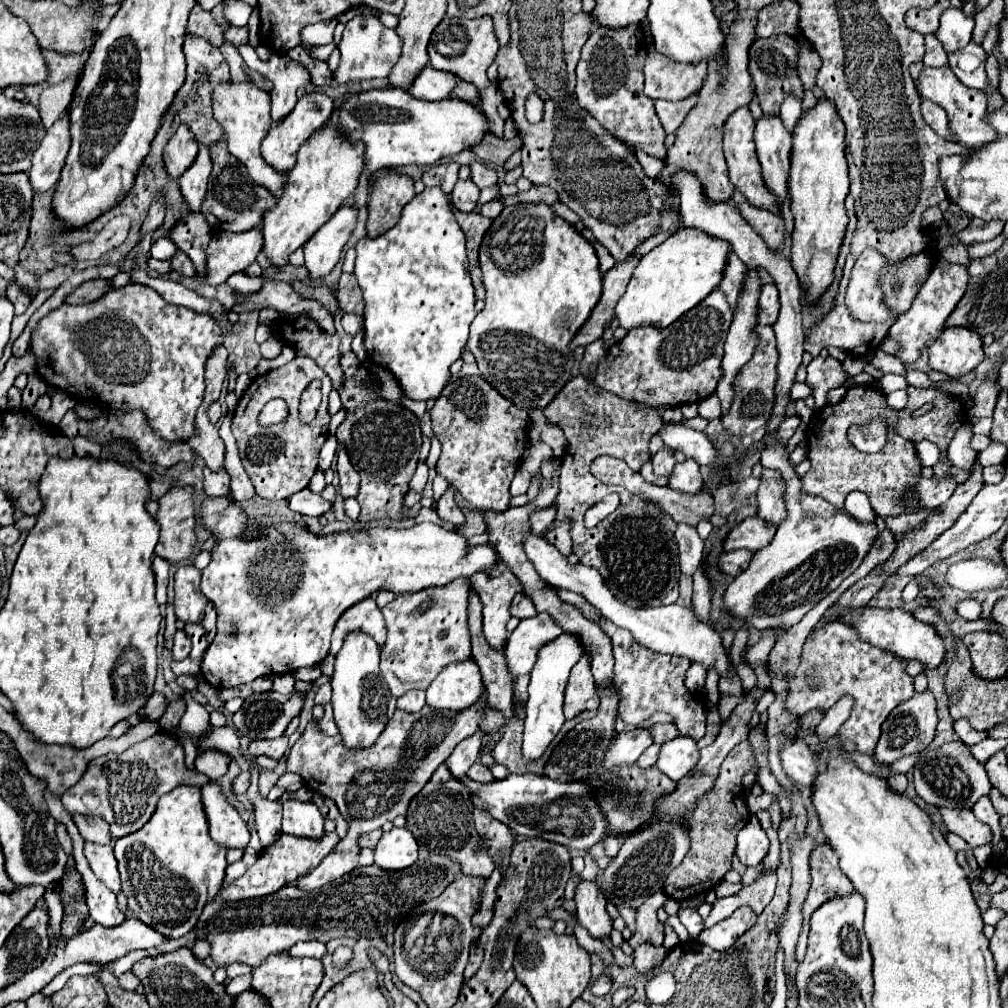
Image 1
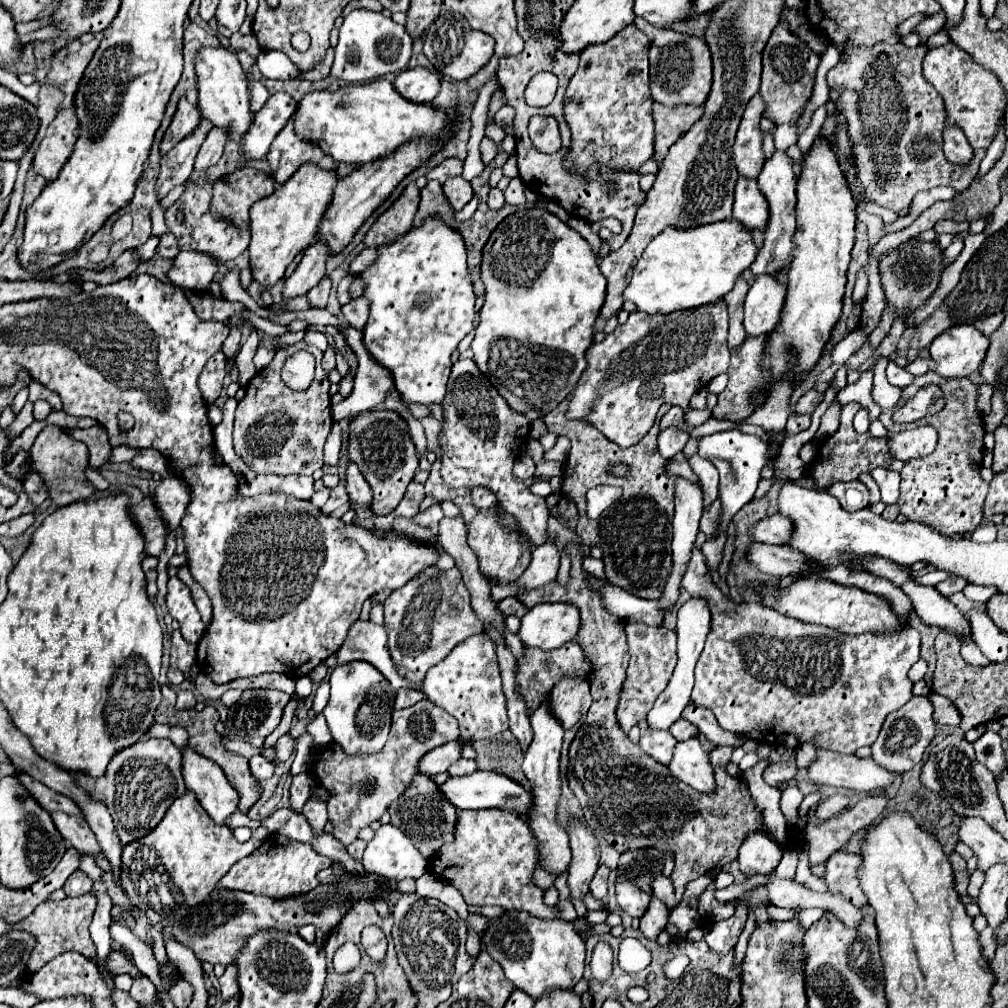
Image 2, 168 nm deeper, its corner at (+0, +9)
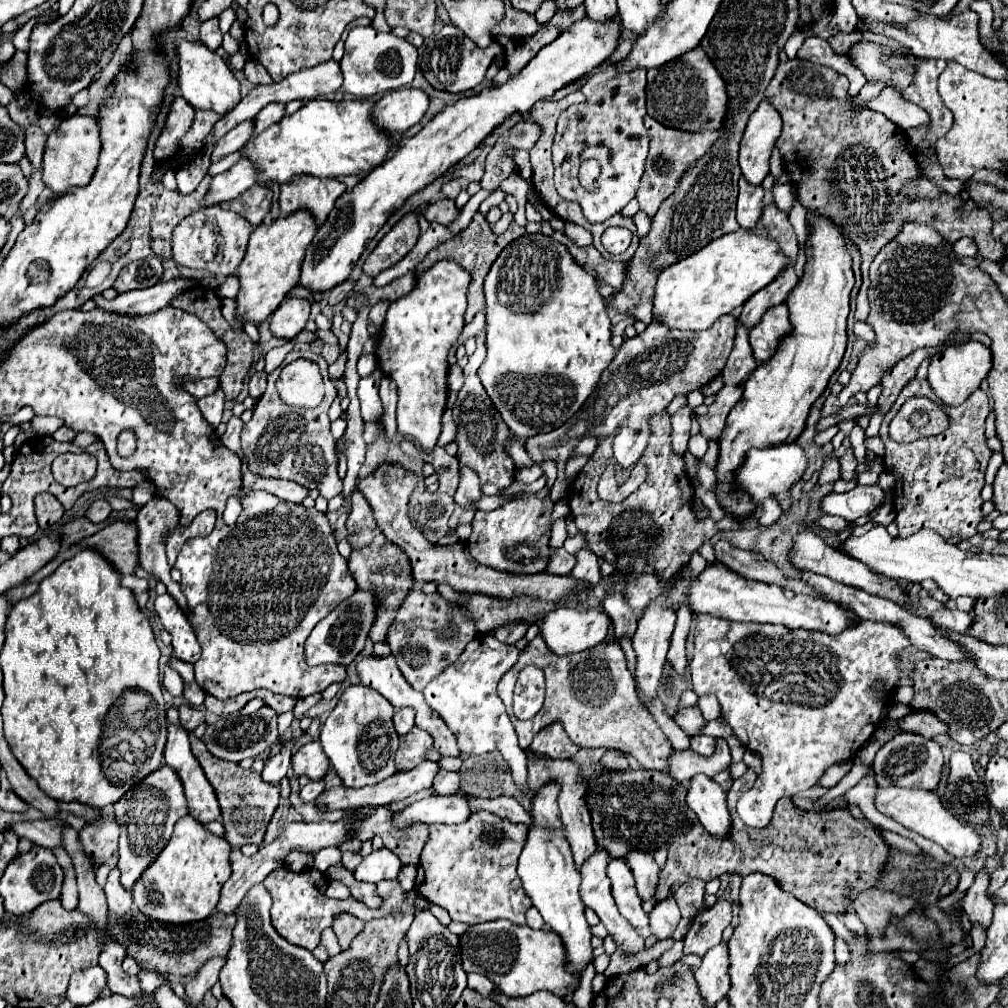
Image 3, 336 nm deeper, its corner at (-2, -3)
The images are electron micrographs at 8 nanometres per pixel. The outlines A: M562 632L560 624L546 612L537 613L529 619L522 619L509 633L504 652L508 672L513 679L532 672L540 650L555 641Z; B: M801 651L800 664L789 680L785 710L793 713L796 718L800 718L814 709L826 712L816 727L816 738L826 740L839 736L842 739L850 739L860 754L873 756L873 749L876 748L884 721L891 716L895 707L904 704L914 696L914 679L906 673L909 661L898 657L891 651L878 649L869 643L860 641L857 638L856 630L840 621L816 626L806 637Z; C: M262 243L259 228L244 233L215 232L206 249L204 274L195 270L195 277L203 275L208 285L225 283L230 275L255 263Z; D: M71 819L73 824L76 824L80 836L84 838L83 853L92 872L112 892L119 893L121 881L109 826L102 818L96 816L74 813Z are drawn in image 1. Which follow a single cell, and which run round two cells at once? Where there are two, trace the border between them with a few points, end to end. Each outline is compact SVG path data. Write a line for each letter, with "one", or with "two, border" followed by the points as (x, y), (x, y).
A: one
B: two, border (827, 712), (844, 695), (847, 695), (853, 701), (847, 719), (838, 729), (837, 735)
C: one
D: two, border (85, 842), (99, 843), (112, 843)

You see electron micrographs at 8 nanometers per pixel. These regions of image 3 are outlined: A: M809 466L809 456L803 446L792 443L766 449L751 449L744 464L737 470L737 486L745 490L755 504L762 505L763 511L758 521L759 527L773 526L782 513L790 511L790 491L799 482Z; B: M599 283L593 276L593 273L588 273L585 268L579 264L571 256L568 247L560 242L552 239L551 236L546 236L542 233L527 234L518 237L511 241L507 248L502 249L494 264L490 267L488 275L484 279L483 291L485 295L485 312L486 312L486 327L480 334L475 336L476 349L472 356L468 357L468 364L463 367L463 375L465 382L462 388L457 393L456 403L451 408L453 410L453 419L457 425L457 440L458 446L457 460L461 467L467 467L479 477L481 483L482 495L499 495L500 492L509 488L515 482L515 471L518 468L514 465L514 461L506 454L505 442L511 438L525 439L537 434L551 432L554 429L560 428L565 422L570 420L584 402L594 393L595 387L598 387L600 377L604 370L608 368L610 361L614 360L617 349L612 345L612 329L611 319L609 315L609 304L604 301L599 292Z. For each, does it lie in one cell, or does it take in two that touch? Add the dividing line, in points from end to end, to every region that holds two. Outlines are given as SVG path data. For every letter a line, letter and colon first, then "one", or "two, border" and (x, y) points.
A: two, border (762, 504), (768, 497), (773, 495), (782, 512)
B: two, border (485, 330), (486, 355), (477, 374), (485, 392), (513, 437)

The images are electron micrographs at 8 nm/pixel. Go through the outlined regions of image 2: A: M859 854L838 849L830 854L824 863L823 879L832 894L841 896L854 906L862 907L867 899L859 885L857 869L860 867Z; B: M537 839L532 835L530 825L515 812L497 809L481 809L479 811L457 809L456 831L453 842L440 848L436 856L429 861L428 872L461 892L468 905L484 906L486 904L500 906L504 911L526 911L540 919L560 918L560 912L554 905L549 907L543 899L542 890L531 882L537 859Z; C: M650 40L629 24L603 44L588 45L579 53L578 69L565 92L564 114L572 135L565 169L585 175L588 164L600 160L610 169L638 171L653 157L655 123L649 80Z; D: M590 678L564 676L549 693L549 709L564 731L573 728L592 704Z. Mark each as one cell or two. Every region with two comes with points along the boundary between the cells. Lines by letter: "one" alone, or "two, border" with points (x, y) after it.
A: one
B: one
C: one
D: one

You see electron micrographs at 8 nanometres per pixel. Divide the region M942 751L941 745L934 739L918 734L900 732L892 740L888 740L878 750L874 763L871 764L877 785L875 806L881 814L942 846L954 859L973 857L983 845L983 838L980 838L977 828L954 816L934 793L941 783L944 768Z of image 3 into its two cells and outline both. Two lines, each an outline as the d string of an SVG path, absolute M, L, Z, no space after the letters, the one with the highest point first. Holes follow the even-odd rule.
M900 732L878 750L871 766L877 787L915 788L935 792L940 785L944 768L943 749L934 739L918 734Z
M877 787L875 806L881 814L893 818L916 834L942 846L954 859L965 856L973 857L983 845L983 838L980 838L977 828L954 816L954 813L944 807L941 798L934 792L915 788L888 787L884 789Z

